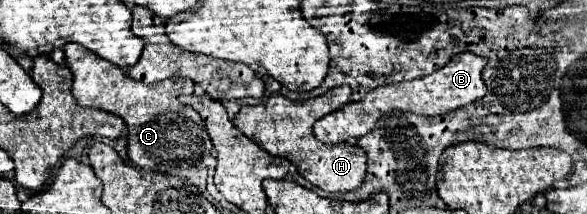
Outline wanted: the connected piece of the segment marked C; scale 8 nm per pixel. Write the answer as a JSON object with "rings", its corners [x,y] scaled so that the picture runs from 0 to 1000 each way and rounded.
{"rings":[[[112,201],[112,313],[123,332],[123,444],[140,500],[167,500],[204,537],[218,593],[218,734],[252,799],[293,808],[307,780],[327,780],[330,752],[358,724],[361,659],[344,547],[320,491],[307,481],[307,444],[327,435],[330,388],[310,360],[279,369],[269,388],[239,388],[221,369],[201,304],[160,257],[140,210]]]}

